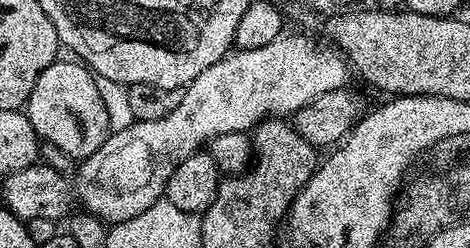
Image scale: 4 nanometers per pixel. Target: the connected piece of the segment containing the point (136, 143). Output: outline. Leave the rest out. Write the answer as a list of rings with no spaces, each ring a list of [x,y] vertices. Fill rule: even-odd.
[[[285,33],[270,41],[270,45],[262,45],[262,49],[233,50],[223,59],[214,61],[210,69],[198,73],[198,77],[183,88],[184,96],[182,101],[178,101],[178,109],[174,109],[174,113],[166,113],[166,117],[158,117],[158,121],[133,121],[126,129],[112,131],[108,140],[75,168],[79,206],[108,225],[130,221],[130,217],[138,217],[142,209],[150,209],[150,205],[157,203],[170,181],[170,173],[174,173],[186,157],[197,154],[211,143],[214,137],[231,131],[251,132],[257,123],[269,117],[291,116],[300,111],[302,105],[314,101],[314,97],[322,97],[322,93],[327,91],[341,90],[347,84],[344,82],[348,79],[348,71],[350,73],[345,56],[336,49],[323,51],[314,40],[307,39],[307,34],[300,34]]]

